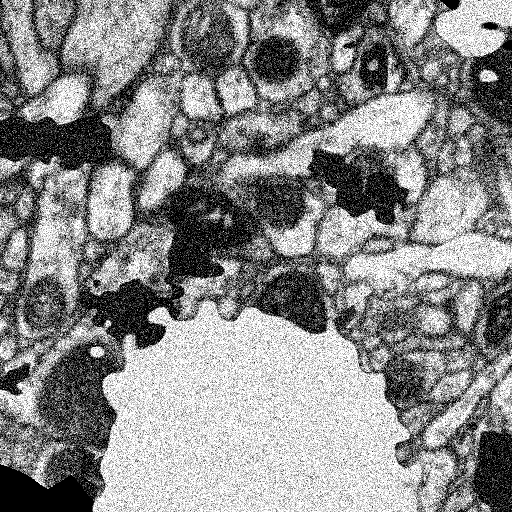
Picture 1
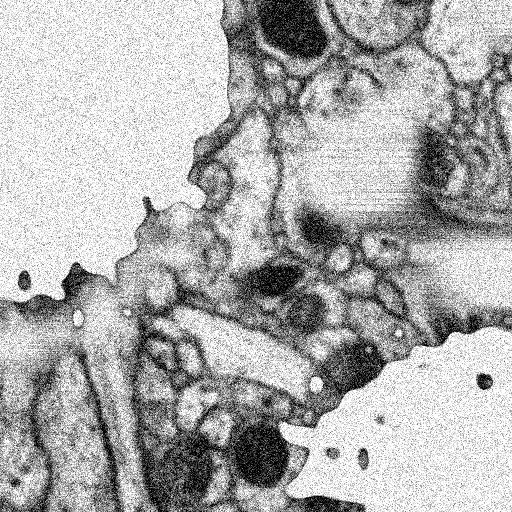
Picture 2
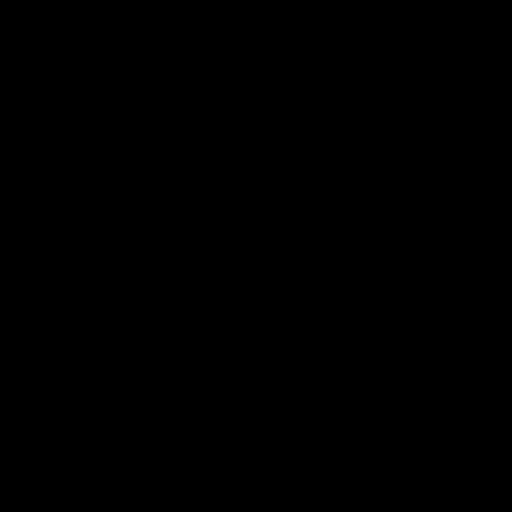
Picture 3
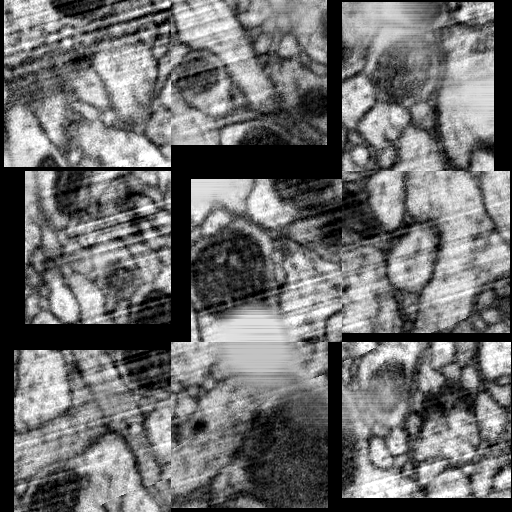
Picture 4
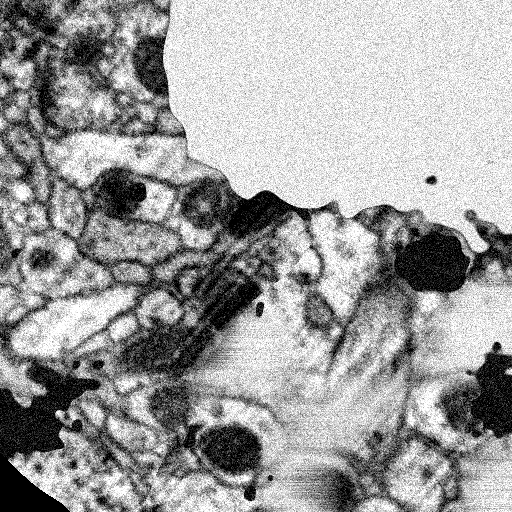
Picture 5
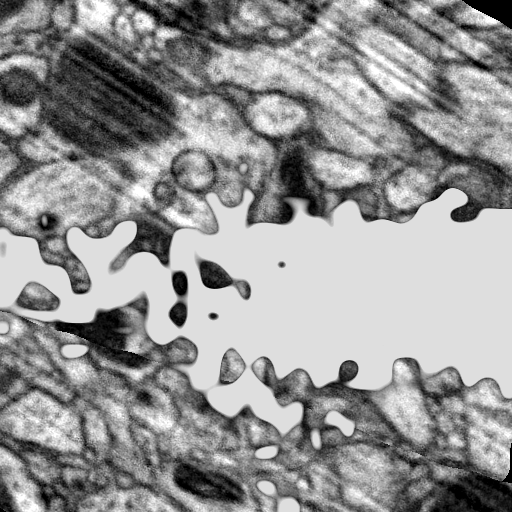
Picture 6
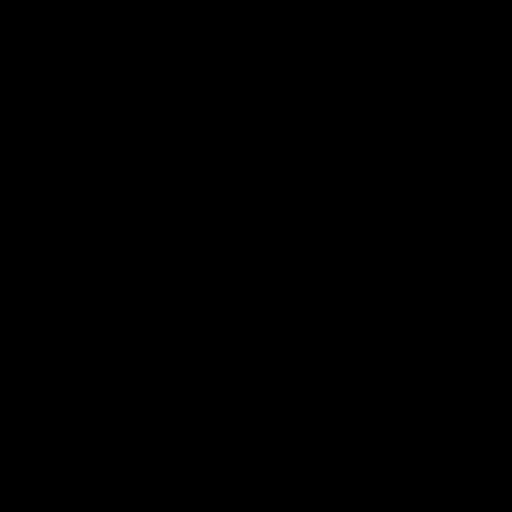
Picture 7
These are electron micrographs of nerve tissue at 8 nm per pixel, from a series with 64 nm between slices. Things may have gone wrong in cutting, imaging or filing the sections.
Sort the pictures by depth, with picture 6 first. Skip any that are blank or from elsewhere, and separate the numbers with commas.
6, 4, 1, 5, 2

